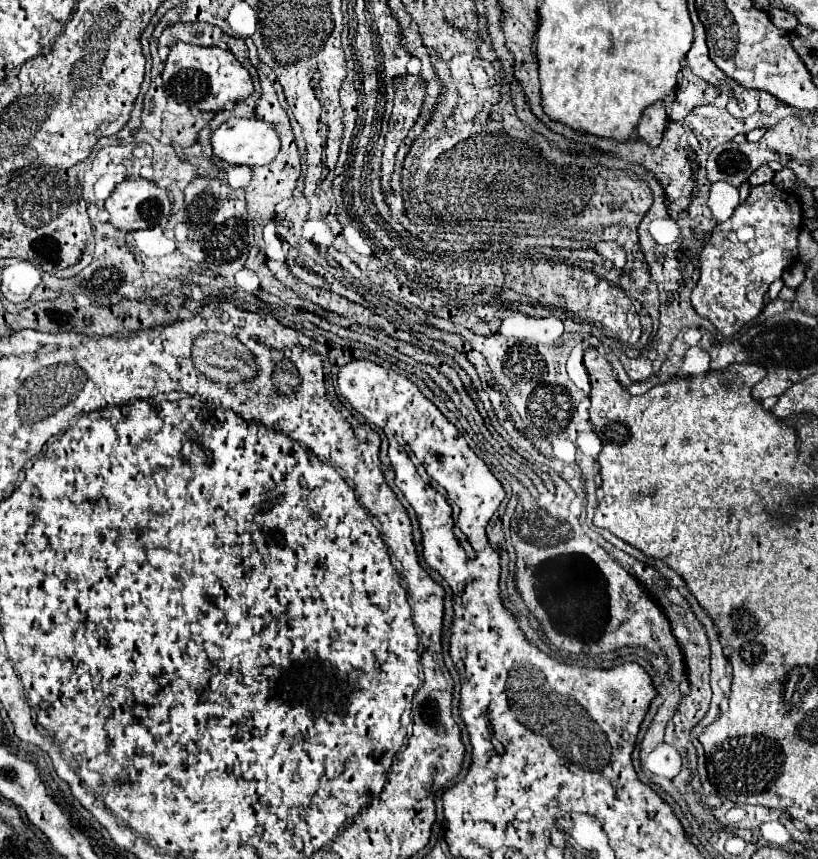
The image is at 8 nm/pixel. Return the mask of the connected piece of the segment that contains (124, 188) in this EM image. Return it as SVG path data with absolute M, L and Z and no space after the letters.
M125 179L117 185L113 195L105 201L105 209L109 211L111 219L109 223L115 225L121 231L137 231L137 229L149 229L169 219L171 215L171 201L165 189L157 187L153 181L147 179Z

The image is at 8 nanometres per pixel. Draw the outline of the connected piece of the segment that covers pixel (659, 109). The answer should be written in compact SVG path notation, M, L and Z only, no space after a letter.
M657 101L651 107L647 107L639 119L637 125L637 133L639 139L647 141L649 145L659 145L661 143L661 135L665 131L667 125L667 113L665 113L665 103Z

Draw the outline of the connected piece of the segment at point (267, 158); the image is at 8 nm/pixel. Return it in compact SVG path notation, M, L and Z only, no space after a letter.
M229 117L223 125L219 125L213 131L211 145L213 145L213 153L219 159L229 161L233 165L249 165L249 167L261 167L261 165L271 163L281 149L281 141L279 141L275 129L257 117L249 117L249 119Z

